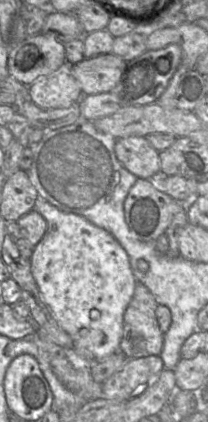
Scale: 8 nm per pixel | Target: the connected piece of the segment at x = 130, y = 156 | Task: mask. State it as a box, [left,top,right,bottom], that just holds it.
[115,136,161,178]

